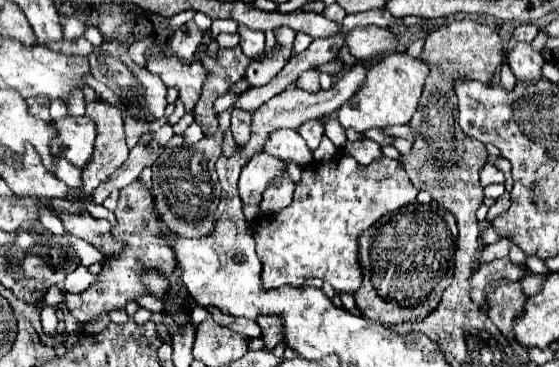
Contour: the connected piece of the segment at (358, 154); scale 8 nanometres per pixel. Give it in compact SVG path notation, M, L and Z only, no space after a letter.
M362 138L362 140L356 140L356 142L346 142L342 146L342 152L352 156L362 166L370 164L374 158L380 158L380 154L382 154L380 144L376 144L374 140L368 140L368 138Z

